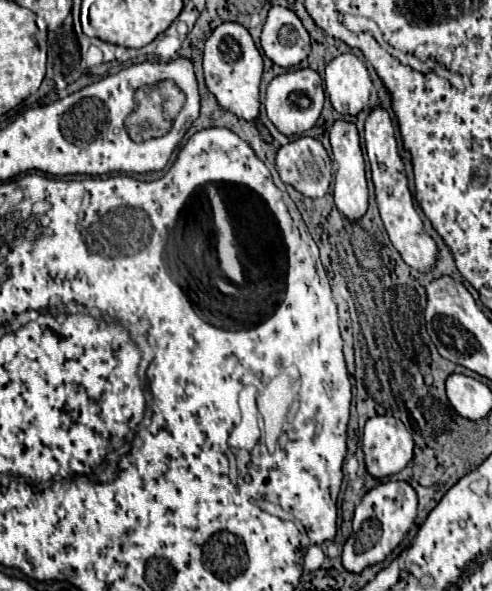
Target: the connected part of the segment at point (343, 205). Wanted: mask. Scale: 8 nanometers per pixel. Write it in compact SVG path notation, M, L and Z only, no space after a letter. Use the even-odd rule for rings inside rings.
M344 119L336 121L330 131L330 145L332 145L334 163L336 163L334 203L348 221L356 221L364 217L364 213L368 211L368 185L366 185L366 171L364 171L364 155L362 155L360 135L358 135L356 125Z

